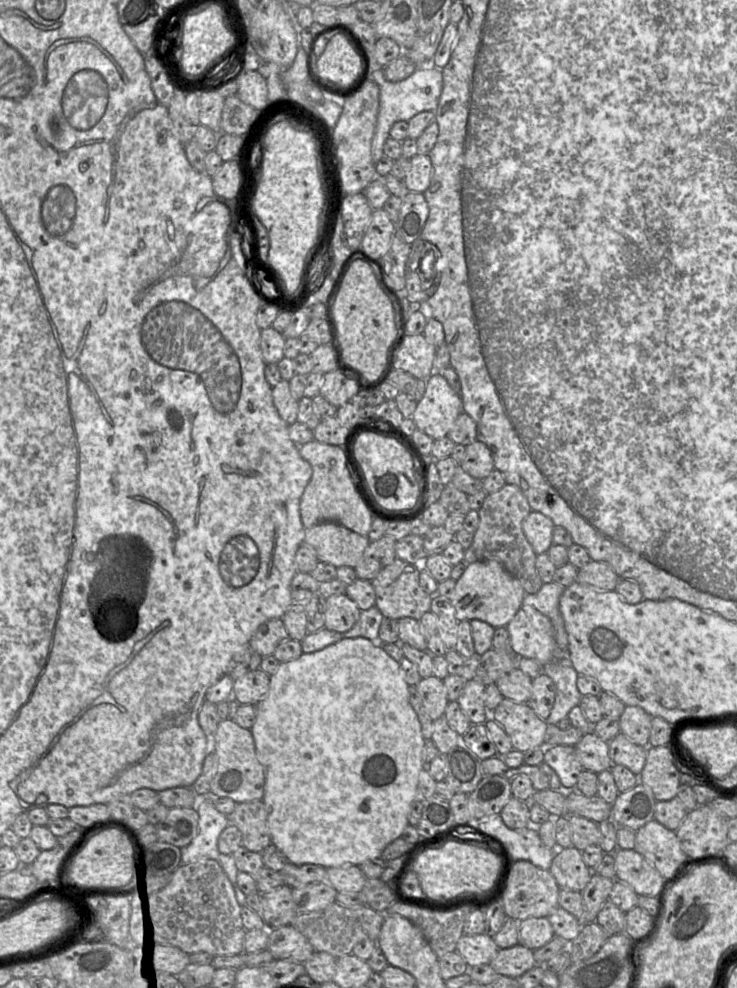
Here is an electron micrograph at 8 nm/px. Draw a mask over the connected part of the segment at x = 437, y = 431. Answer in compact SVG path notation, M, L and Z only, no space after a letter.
M440 373L427 379L423 397L413 413L417 428L434 440L447 436L462 413L462 399Z

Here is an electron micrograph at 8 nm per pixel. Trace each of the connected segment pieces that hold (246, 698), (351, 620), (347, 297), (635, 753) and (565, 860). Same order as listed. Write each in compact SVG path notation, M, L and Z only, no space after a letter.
M257 670L246 673L234 680L232 698L240 705L257 705L269 690L270 675L264 671Z
M346 593L332 595L325 601L324 628L345 633L356 624L361 611Z
M356 261L348 271L334 305L334 317L345 360L362 371L366 378L377 380L386 366L387 353L397 337L397 321L392 301L381 289L372 268Z
M619 733L609 742L613 765L624 765L639 776L647 759L647 747L642 747Z
M574 846L556 851L550 872L561 889L579 892L586 888L593 875L583 859L582 851Z

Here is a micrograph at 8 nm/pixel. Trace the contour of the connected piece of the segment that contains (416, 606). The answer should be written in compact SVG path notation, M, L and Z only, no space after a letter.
M396 557L371 580L376 594L375 607L380 610L384 618L420 620L426 612L430 611L433 595L425 592L420 586L420 571L421 564L412 564Z

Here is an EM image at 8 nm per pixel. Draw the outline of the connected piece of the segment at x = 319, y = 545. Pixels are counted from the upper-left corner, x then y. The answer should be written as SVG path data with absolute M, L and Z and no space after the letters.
M322 521L305 529L304 545L310 547L319 562L335 566L357 565L371 541L337 522Z

